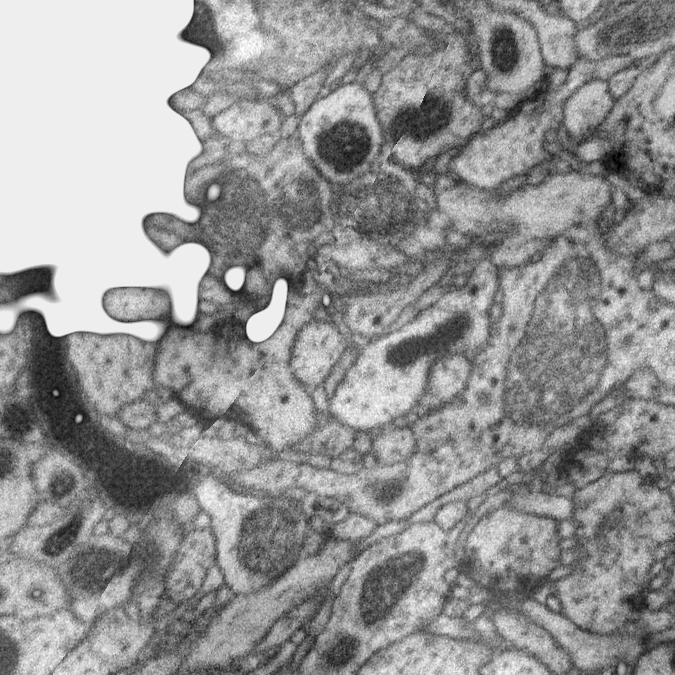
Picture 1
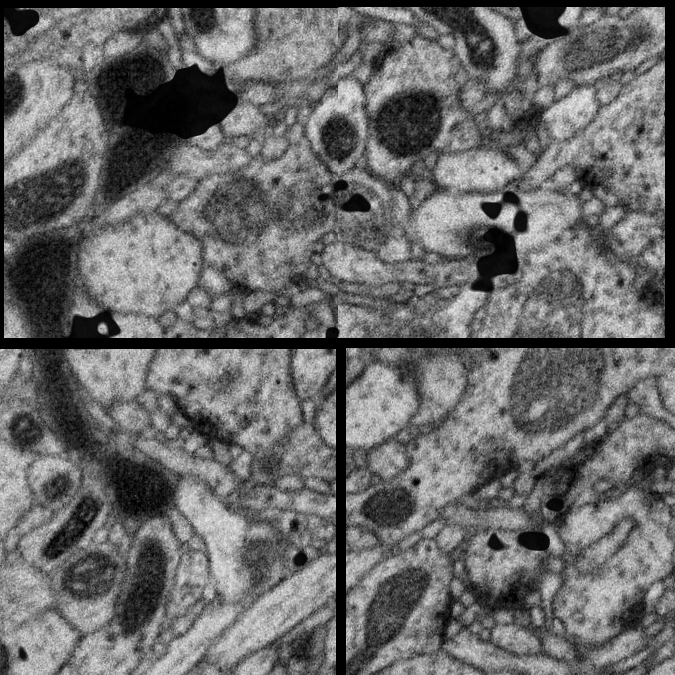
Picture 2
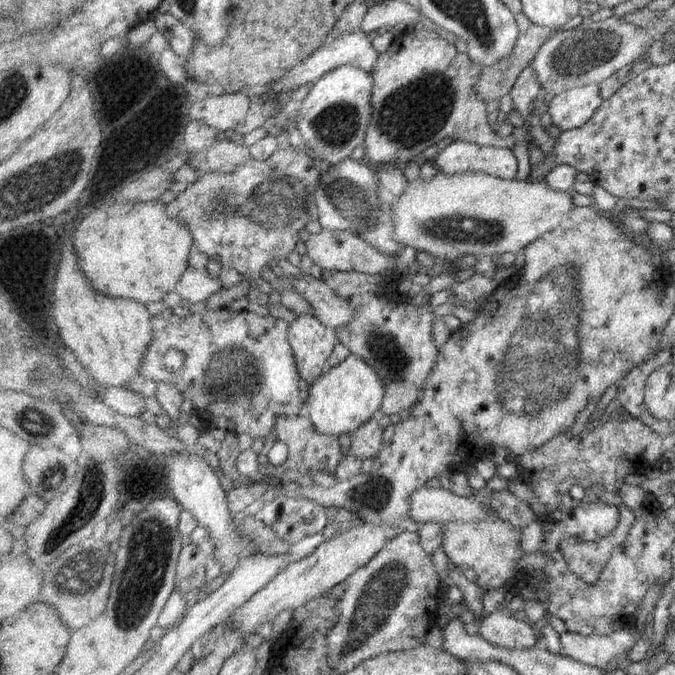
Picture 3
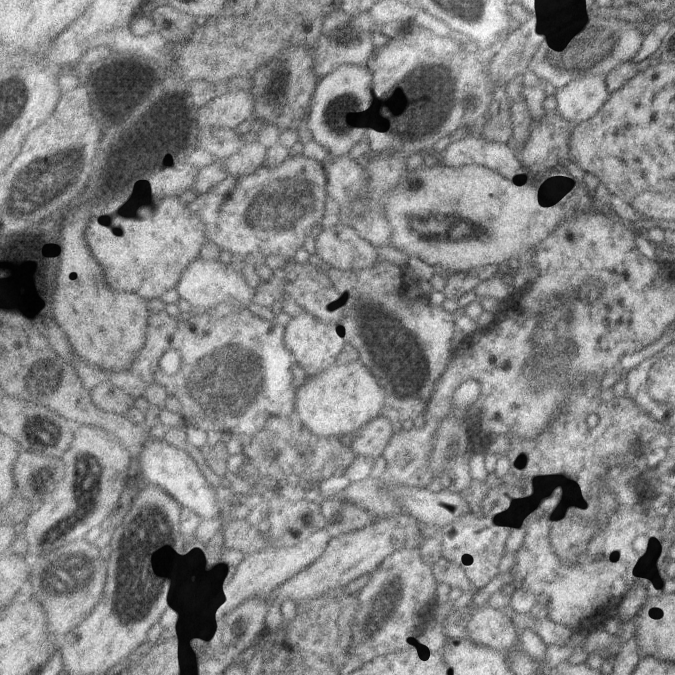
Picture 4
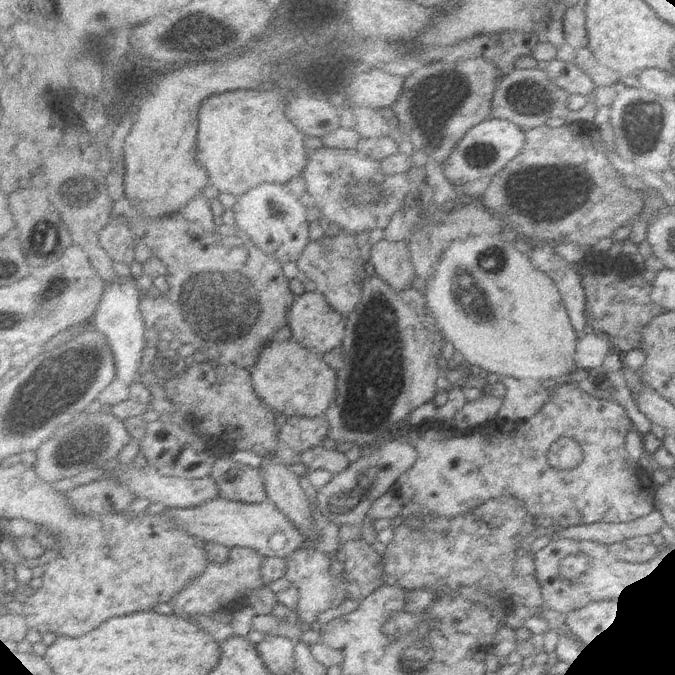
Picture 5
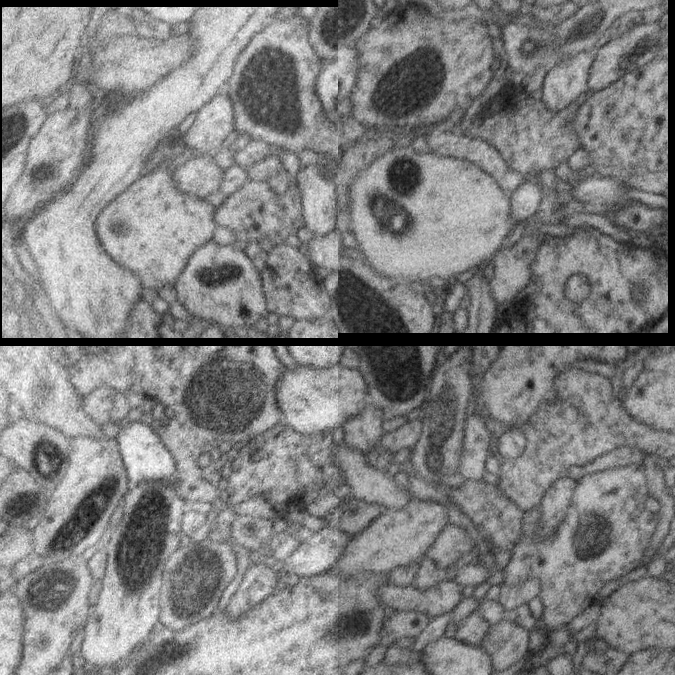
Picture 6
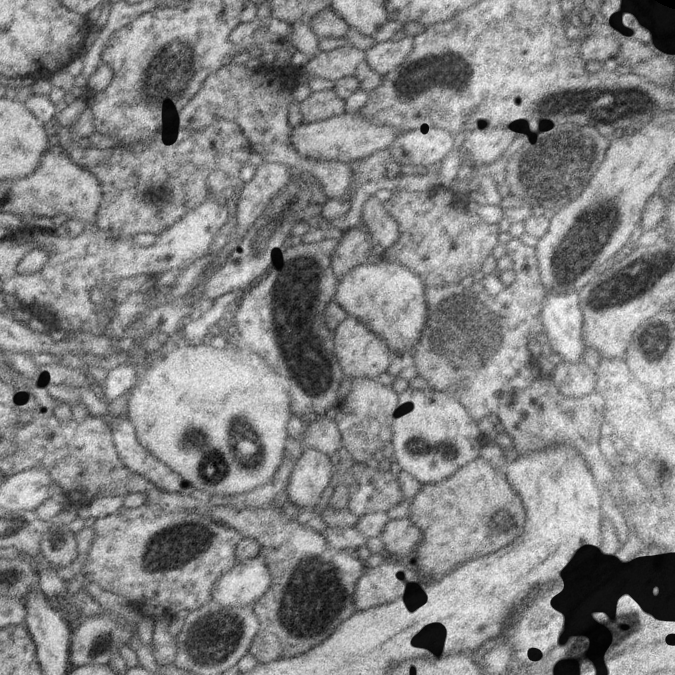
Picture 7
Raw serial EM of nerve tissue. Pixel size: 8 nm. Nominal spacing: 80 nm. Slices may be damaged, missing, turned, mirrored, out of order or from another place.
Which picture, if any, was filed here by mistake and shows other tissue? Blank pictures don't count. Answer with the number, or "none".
none

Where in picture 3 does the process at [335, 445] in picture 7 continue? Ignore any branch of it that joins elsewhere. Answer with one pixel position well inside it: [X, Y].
[333, 251]

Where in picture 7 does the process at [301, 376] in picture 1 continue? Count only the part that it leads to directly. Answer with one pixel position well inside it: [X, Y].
[361, 353]

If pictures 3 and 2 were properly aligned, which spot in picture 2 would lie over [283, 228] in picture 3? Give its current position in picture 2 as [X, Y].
[298, 237]

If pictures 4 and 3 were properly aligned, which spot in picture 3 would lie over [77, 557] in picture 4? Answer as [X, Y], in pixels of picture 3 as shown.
[77, 560]

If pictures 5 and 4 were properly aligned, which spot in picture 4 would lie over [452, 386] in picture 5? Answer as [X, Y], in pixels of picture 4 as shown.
[458, 307]

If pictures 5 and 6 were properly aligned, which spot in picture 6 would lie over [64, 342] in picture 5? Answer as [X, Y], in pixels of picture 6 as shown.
[125, 517]

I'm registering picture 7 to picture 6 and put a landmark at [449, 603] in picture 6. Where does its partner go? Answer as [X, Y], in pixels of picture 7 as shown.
[331, 56]

